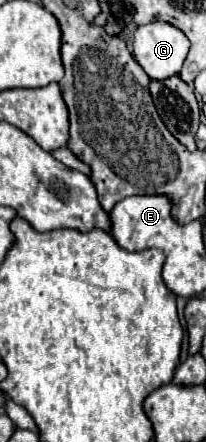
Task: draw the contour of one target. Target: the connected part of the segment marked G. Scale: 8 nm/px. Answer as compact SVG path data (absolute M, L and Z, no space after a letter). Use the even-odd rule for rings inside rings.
M153 22L135 30L133 56L151 80L167 80L179 74L187 52L187 36L167 22Z

